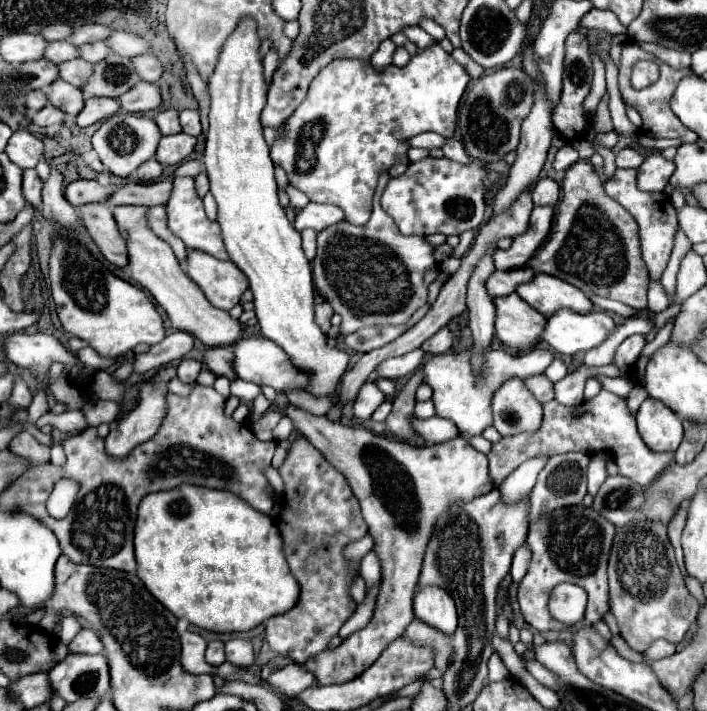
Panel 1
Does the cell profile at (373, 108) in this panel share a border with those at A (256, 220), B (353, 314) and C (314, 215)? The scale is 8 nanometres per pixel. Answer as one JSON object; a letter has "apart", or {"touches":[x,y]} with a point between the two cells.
{"A":{"touches":[271,156]},"B":{"touches":[372,203]},"C":{"touches":[332,204]}}

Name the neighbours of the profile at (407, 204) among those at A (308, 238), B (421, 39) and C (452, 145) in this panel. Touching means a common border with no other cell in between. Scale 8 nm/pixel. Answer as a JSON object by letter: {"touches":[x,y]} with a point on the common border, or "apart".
{"A":"apart","B":"apart","C":{"touches":[455,159]}}

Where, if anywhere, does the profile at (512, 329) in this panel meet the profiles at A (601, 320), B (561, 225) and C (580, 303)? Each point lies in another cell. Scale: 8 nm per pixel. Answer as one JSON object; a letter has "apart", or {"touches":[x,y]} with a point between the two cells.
{"A":{"touches":[542,328]},"B":"apart","C":{"touches":[528,303]}}

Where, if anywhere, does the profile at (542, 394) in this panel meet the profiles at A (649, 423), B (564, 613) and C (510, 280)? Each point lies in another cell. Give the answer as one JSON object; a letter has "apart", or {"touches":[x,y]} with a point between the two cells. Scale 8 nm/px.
{"A":"apart","B":"apart","C":"apart"}

